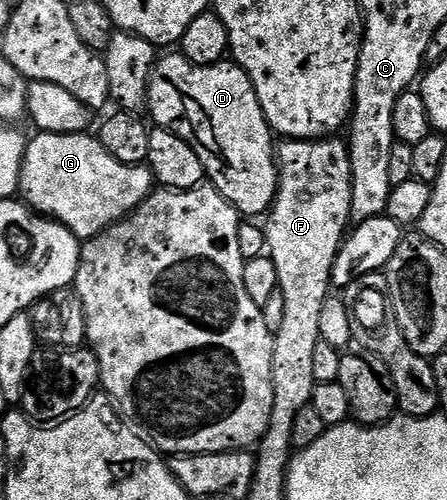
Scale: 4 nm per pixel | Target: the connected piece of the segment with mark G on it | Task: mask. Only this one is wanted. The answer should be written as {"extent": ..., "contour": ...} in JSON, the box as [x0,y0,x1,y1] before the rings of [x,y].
{"extent":[20,133,154,239],"contour":[[[43,133],[30,136],[21,168],[20,196],[34,213],[58,221],[79,239],[88,239],[110,229],[145,202],[154,192],[153,173],[145,165],[124,165],[115,159],[96,136],[84,133]]]}

